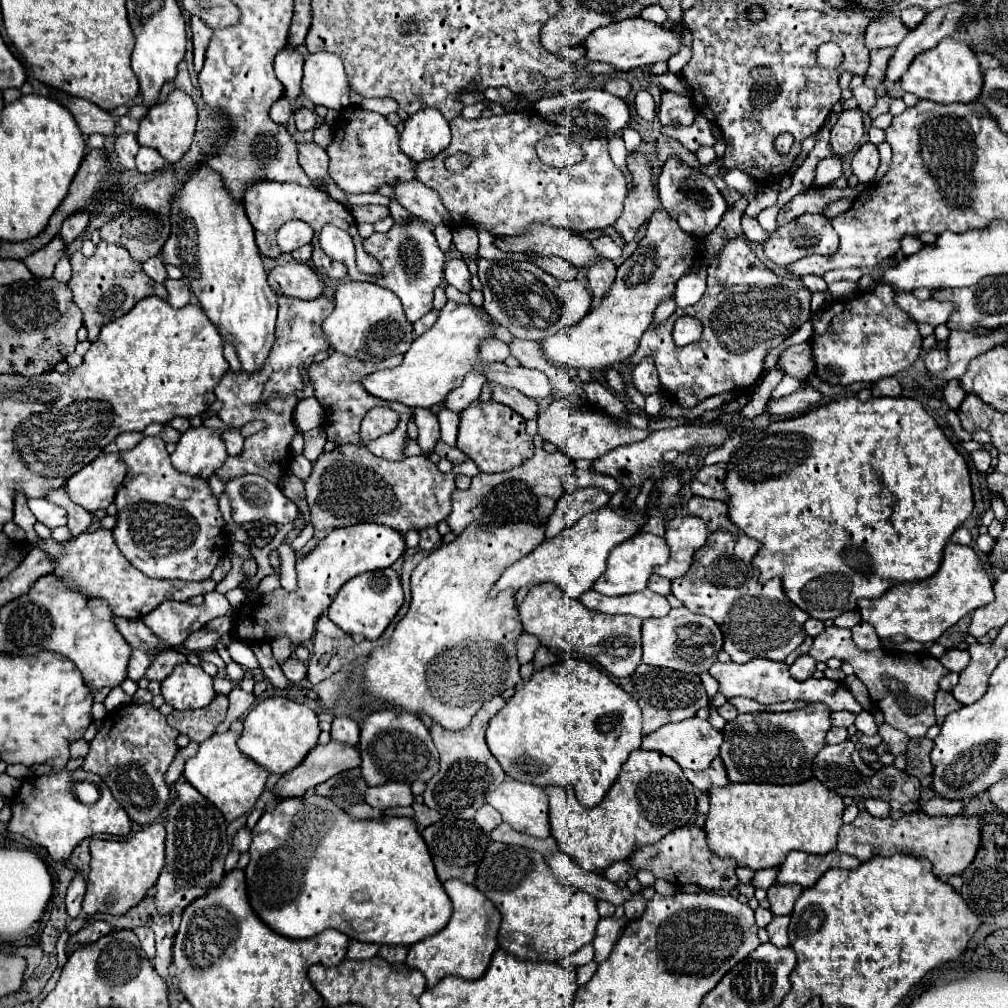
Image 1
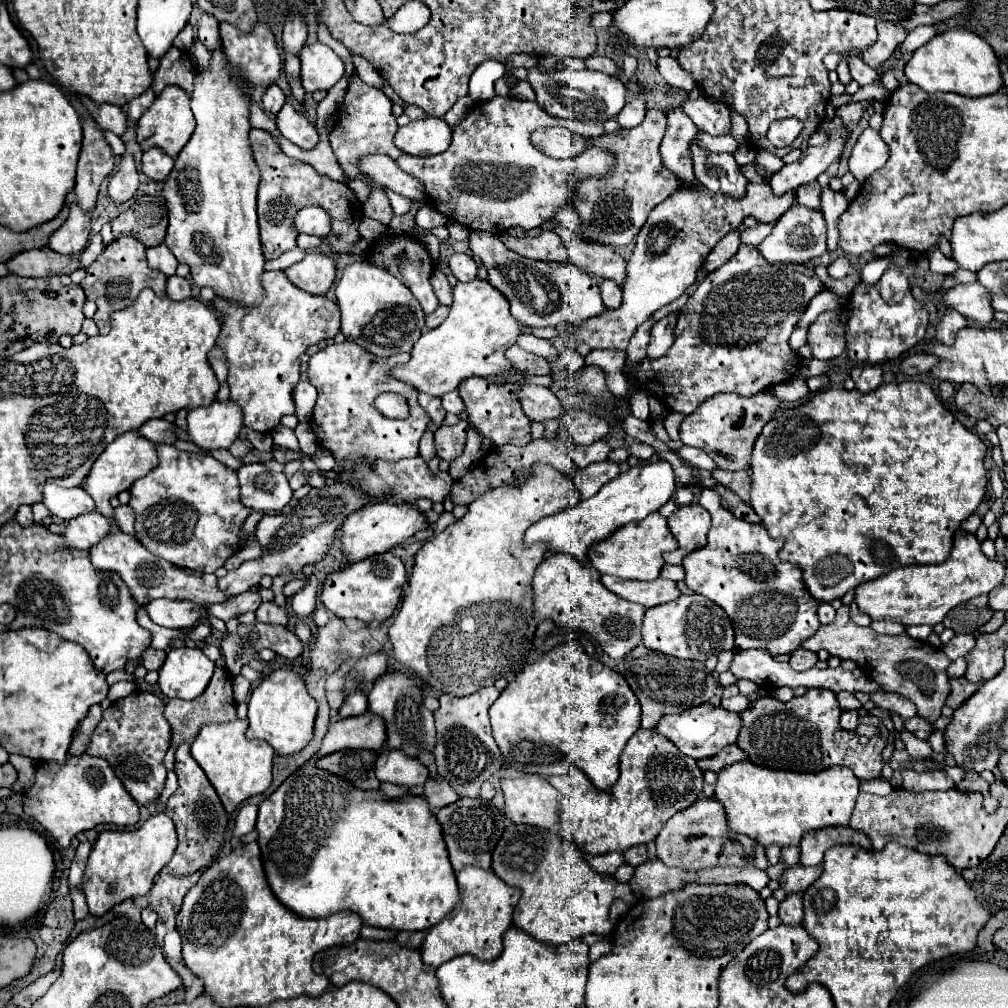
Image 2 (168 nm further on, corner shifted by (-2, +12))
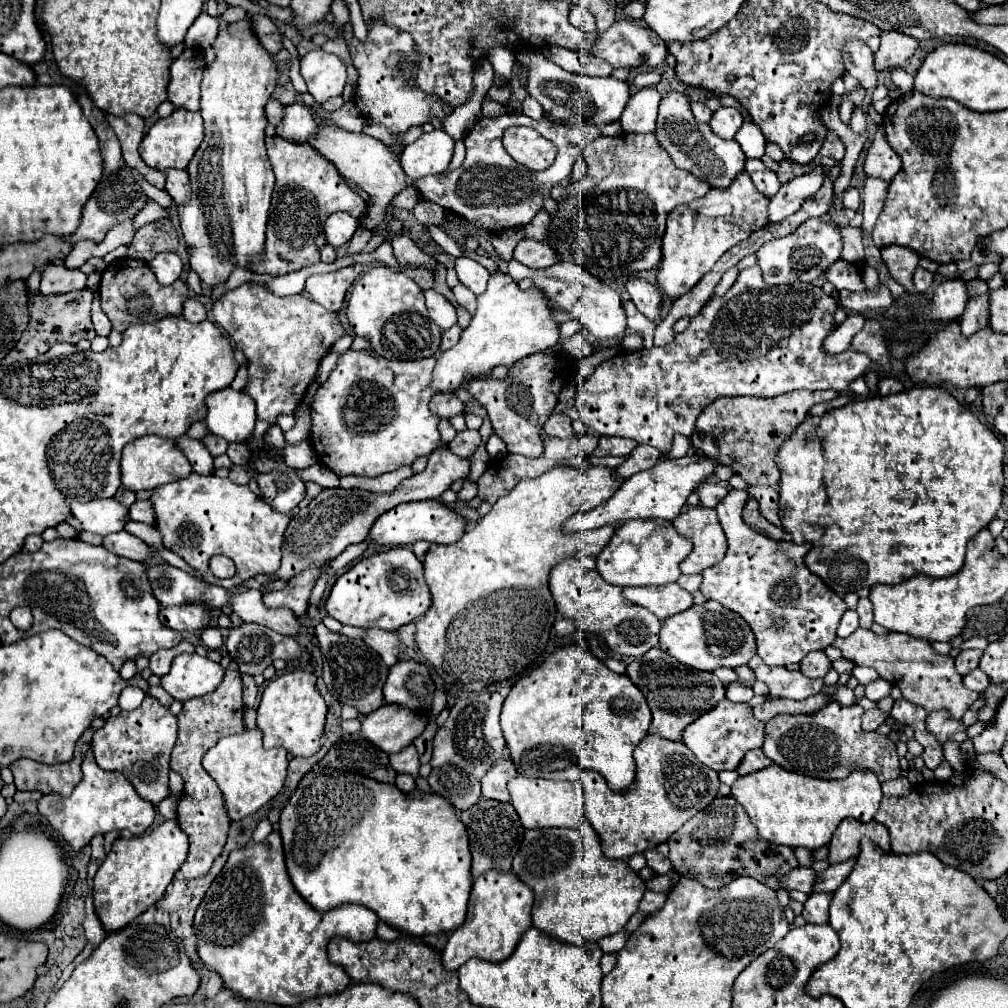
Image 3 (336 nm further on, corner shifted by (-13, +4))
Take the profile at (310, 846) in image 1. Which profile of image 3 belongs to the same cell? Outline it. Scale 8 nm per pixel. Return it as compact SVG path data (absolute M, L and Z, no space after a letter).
M314 768L300 780L278 824L290 880L314 910L362 904L388 926L412 936L454 932L464 924L472 888L468 834L452 804L442 796L420 790L404 794L394 784L380 784L336 768Z

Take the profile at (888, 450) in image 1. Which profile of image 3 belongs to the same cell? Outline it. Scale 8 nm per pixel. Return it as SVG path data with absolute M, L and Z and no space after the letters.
M916 386L912 390L904 390L890 396L866 398L858 402L850 402L842 408L832 408L822 416L808 416L788 438L782 448L778 448L778 468L780 468L780 490L778 490L778 514L782 520L782 528L792 536L794 544L810 544L810 552L806 554L806 566L812 574L820 576L824 584L832 588L834 594L844 596L846 592L858 592L860 588L874 584L900 584L910 576L926 574L934 578L944 578L956 574L964 564L966 544L968 540L984 530L996 516L1002 502L1002 472L1004 446L988 430L968 408L960 406L954 396L948 394L946 388L924 388Z

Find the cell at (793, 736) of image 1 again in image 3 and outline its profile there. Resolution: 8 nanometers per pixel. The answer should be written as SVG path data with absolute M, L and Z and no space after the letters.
M830 700L814 714L778 714L766 722L762 752L784 770L812 778L846 778L852 770L874 770L880 782L898 778L896 744L888 736L864 732L860 728L862 714L864 710L858 704L842 706L836 700Z

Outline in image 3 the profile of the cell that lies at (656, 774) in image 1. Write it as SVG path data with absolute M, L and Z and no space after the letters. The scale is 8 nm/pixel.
M648 734L634 753L636 776L632 786L612 792L596 770L582 770L580 784L584 792L584 816L596 830L606 858L626 860L632 854L656 848L666 842L686 820L704 810L718 794L718 772L706 768L682 742L672 742Z

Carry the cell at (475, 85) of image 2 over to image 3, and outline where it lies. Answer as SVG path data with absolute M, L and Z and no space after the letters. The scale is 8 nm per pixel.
M494 48L488 54L488 60L492 62L494 76L500 78L500 80L504 80L504 84L510 84L510 80L512 80L512 68L516 64L516 58L512 56L512 52L508 52L504 48Z

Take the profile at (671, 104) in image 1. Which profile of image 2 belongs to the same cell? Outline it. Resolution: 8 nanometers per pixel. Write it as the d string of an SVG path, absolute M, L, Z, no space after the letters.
M699 98L699 100L685 100L683 110L691 116L691 120L697 124L699 130L721 136L729 134L731 128L731 116L729 108L721 102L715 102L713 98Z

